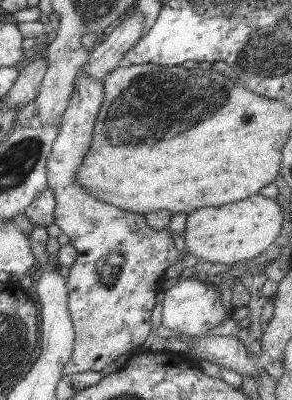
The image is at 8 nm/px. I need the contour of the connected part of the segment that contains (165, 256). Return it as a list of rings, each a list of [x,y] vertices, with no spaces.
[[[81,73],[76,76],[75,84],[69,107],[62,115],[59,133],[46,163],[48,187],[53,190],[57,202],[54,223],[59,225],[61,231],[69,237],[70,244],[78,251],[75,263],[70,267],[66,278],[67,305],[74,327],[75,341],[71,359],[63,368],[63,375],[101,372],[106,366],[113,365],[117,357],[131,354],[131,349],[140,346],[151,333],[151,313],[159,301],[156,293],[159,283],[163,283],[165,279],[165,270],[186,256],[175,248],[174,239],[171,238],[167,226],[160,230],[151,228],[145,222],[145,214],[119,210],[111,204],[101,202],[76,181],[74,175],[77,168],[83,163],[84,155],[92,144],[96,117],[104,100],[104,85],[102,80]]]

